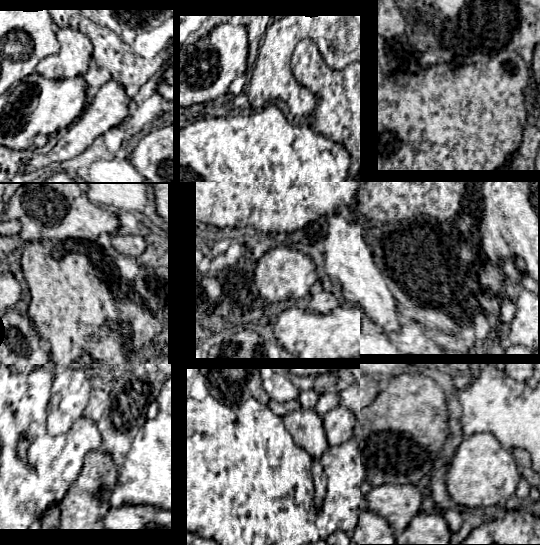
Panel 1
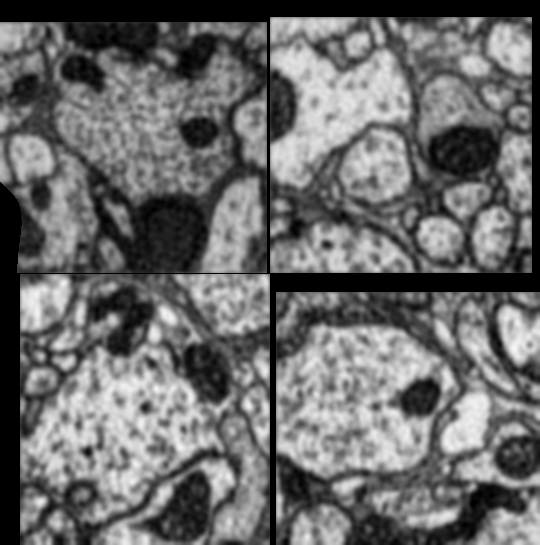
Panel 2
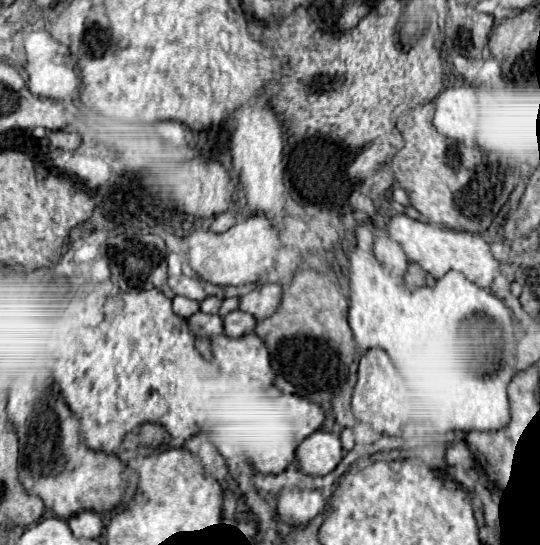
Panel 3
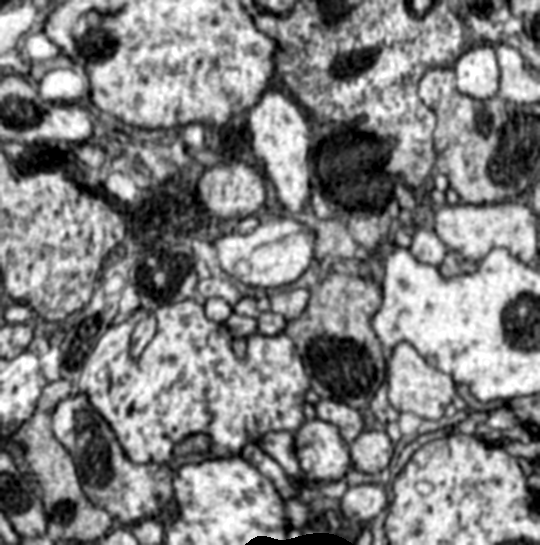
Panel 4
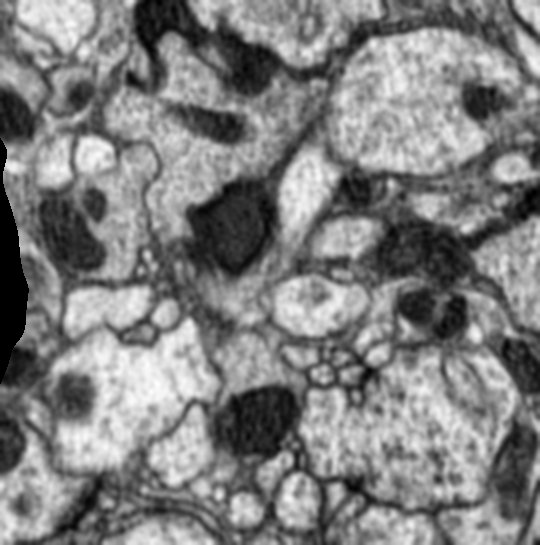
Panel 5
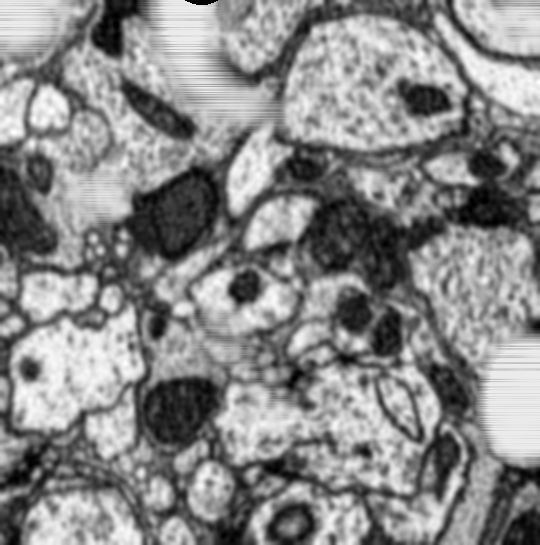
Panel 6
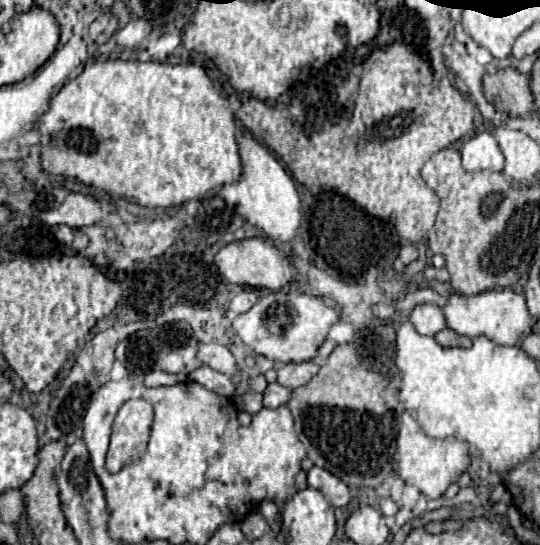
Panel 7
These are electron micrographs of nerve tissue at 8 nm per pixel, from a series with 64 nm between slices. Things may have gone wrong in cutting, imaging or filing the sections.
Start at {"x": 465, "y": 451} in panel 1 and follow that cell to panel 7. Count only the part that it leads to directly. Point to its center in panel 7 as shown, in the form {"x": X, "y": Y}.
{"x": 434, "y": 465}

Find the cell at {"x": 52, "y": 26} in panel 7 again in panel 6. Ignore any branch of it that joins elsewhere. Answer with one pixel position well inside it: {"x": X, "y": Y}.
{"x": 494, "y": 25}

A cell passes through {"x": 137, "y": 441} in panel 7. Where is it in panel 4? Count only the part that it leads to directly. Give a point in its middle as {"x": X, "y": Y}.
{"x": 144, "y": 332}

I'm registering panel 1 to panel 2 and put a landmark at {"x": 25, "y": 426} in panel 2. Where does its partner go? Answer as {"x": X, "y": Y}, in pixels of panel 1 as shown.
{"x": 319, "y": 478}

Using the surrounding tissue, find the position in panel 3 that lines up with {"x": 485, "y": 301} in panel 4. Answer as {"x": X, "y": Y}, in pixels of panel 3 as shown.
{"x": 444, "y": 315}

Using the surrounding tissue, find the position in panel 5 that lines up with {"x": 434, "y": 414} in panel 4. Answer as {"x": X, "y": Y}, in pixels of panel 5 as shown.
{"x": 174, "y": 482}

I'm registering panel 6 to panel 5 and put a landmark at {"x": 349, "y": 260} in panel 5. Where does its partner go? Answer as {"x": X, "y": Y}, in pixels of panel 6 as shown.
{"x": 289, "y": 245}

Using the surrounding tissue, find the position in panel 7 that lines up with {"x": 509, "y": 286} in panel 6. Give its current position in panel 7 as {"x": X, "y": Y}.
{"x": 11, "y": 306}

